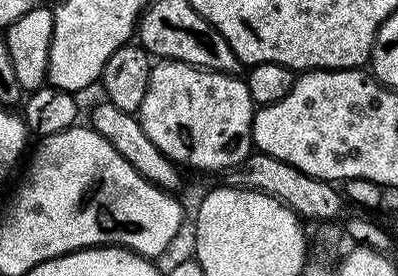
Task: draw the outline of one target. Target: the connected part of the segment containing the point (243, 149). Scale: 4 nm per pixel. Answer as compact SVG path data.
M164 60L151 67L148 94L144 94L144 102L136 115L144 126L144 134L175 164L198 172L226 172L243 164L254 148L255 111L245 79L225 72L207 72L179 60Z

